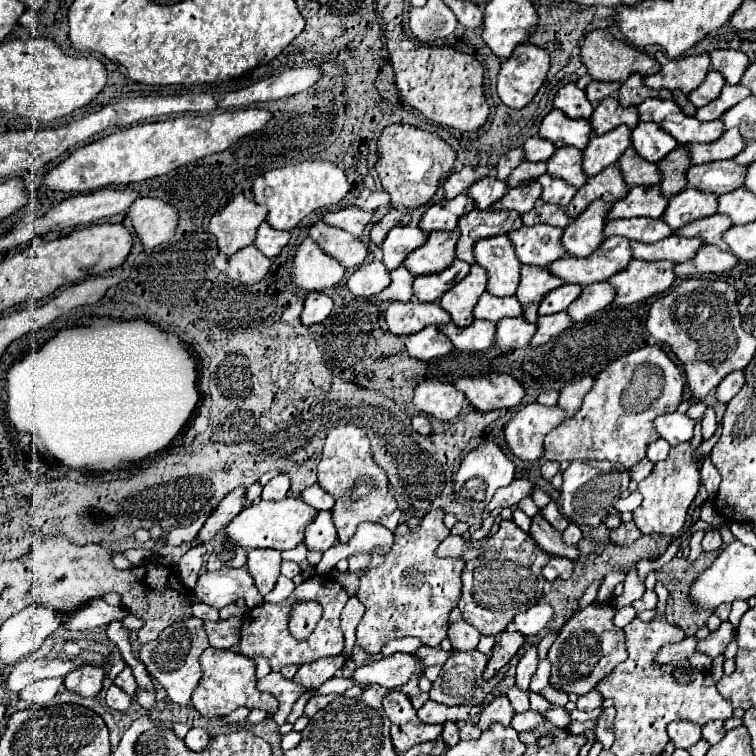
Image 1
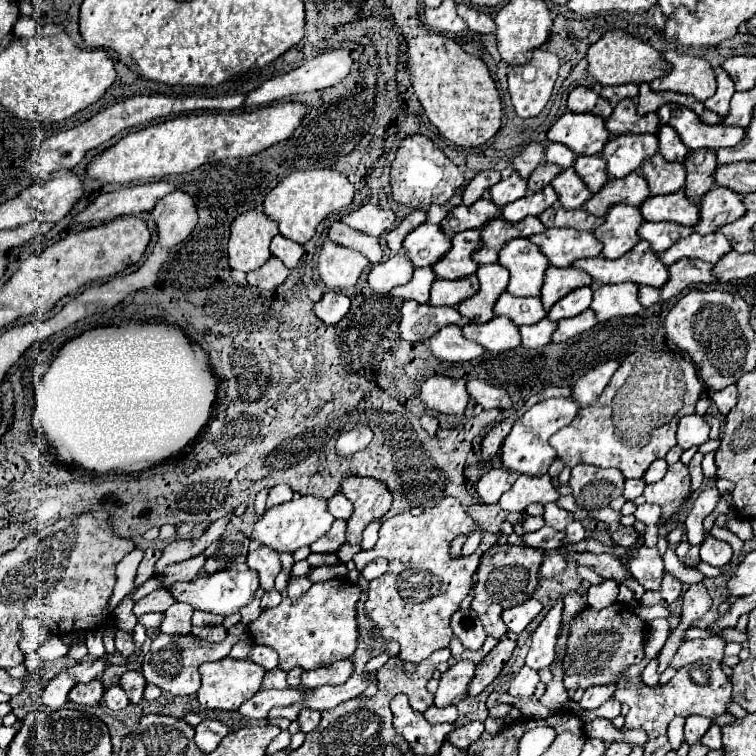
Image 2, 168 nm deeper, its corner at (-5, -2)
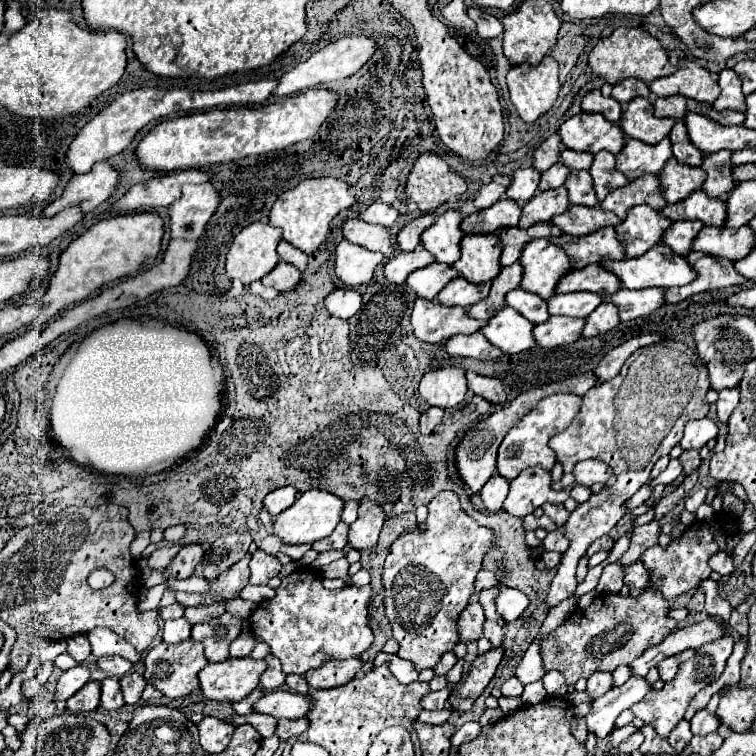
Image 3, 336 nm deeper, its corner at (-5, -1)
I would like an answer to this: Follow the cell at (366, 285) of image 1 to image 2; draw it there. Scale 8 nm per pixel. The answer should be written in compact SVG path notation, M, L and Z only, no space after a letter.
M396 253L388 261L372 267L372 271L368 273L368 283L374 291L388 293L398 285L408 283L412 273L414 273L412 261L408 261L404 253Z

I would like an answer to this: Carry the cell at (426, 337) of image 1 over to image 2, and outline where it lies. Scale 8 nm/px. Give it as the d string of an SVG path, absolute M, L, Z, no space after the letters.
M448 325L440 329L430 339L430 351L434 357L450 363L462 363L462 361L472 361L484 353L484 347L478 345L476 341L470 341L462 335L462 329L456 325Z

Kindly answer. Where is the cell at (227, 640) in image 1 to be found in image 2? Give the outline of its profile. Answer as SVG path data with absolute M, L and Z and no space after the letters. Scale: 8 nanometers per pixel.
M208 625L208 627L192 627L192 635L210 641L210 643L222 643L226 637L226 629L222 625Z

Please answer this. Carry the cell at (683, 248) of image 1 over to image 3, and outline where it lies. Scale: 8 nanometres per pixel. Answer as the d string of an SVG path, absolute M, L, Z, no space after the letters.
M704 226L692 242L692 250L702 250L708 256L740 260L754 248L752 232L744 228Z

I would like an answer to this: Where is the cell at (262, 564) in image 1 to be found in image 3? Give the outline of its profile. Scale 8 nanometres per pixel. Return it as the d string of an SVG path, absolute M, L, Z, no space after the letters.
M256 548L252 552L252 560L250 560L250 584L258 586L258 584L268 584L270 578L278 576L282 564L276 556L266 554L264 550Z

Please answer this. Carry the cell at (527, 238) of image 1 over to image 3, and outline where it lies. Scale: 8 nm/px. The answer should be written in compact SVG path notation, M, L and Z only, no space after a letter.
M600 228L586 236L556 236L550 238L552 244L560 246L574 268L584 268L588 264L596 264L602 260L622 260L624 250L620 248L620 242L616 240L614 228Z

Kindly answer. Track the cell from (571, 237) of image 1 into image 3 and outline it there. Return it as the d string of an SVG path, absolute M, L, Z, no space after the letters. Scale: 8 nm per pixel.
M640 204L630 208L628 216L620 224L616 224L614 230L626 256L634 258L634 256L642 256L648 248L652 248L652 244L660 242L662 232L670 224L672 222L668 222L658 210Z

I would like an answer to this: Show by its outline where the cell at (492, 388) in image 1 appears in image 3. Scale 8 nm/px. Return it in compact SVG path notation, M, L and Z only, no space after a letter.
M466 372L466 378L468 378L468 388L474 394L482 396L484 400L488 400L492 404L504 404L506 402L506 392L504 392L504 386L500 380L480 376L474 372Z

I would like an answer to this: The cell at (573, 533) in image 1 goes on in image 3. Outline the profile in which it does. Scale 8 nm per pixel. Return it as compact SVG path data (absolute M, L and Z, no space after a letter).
M554 530L554 532L548 532L546 538L542 540L542 546L544 550L556 550L556 552L566 552L568 550L568 536L562 532L562 530Z

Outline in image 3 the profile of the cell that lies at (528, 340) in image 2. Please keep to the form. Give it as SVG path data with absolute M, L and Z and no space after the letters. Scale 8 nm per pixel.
M550 316L546 322L536 324L532 328L532 336L536 338L538 346L554 348L562 344L570 344L580 338L580 328L584 326L584 320L566 318L566 316Z

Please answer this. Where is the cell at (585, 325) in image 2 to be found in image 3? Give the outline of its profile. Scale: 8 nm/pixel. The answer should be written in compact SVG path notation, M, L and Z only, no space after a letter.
M600 304L592 316L586 318L586 324L582 328L582 336L584 338L590 338L590 336L598 336L598 334L604 334L608 330L612 330L616 324L618 324L618 312L616 312L616 306L614 304Z

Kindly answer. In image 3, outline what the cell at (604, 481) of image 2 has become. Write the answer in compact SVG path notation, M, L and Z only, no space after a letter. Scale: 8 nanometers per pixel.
M584 460L578 462L572 470L576 484L582 484L586 488L592 488L596 484L606 486L606 482L612 478L612 468L600 460Z

